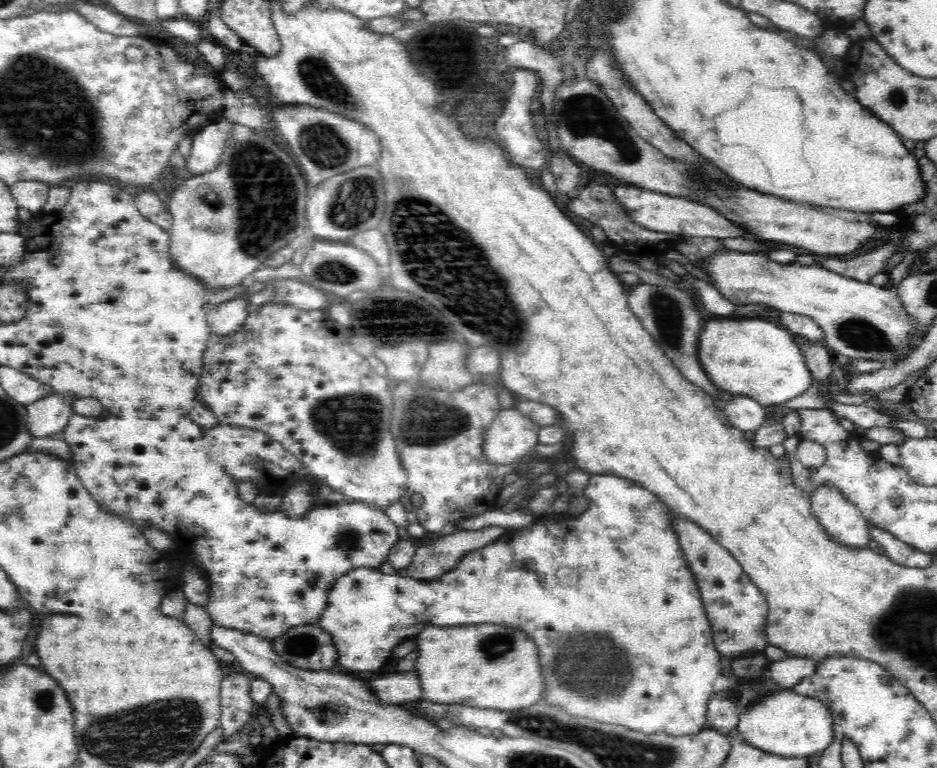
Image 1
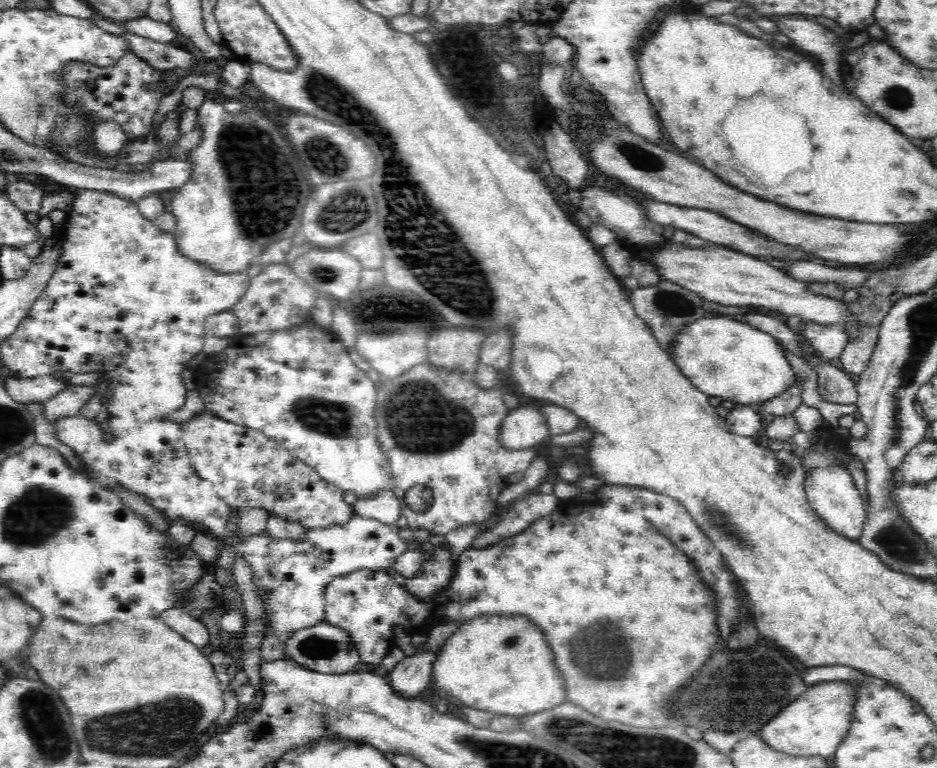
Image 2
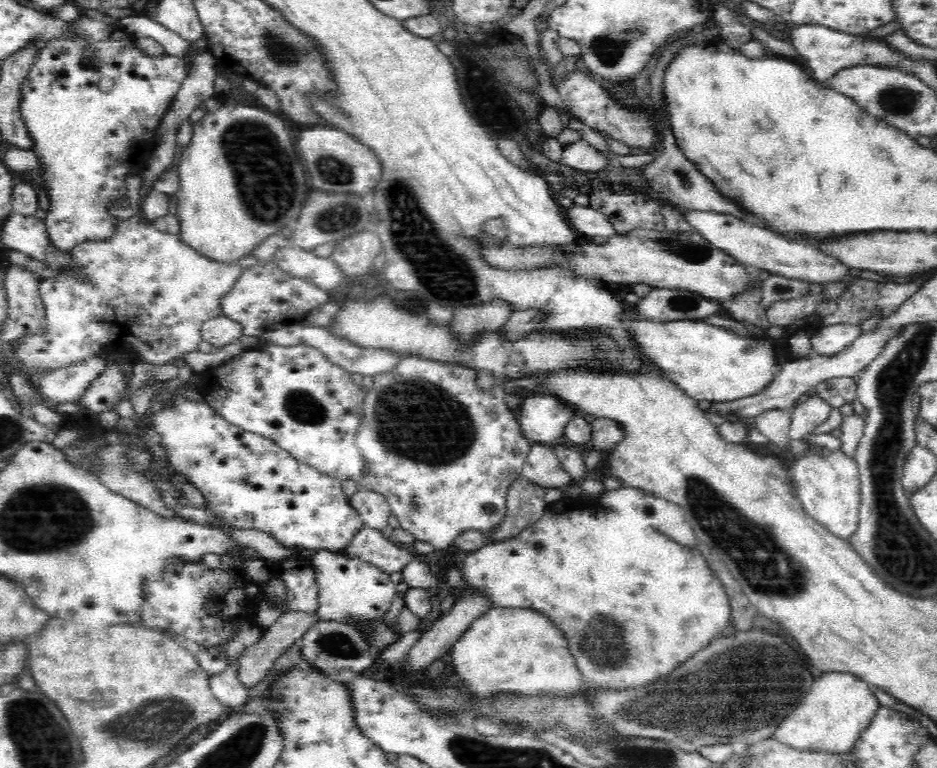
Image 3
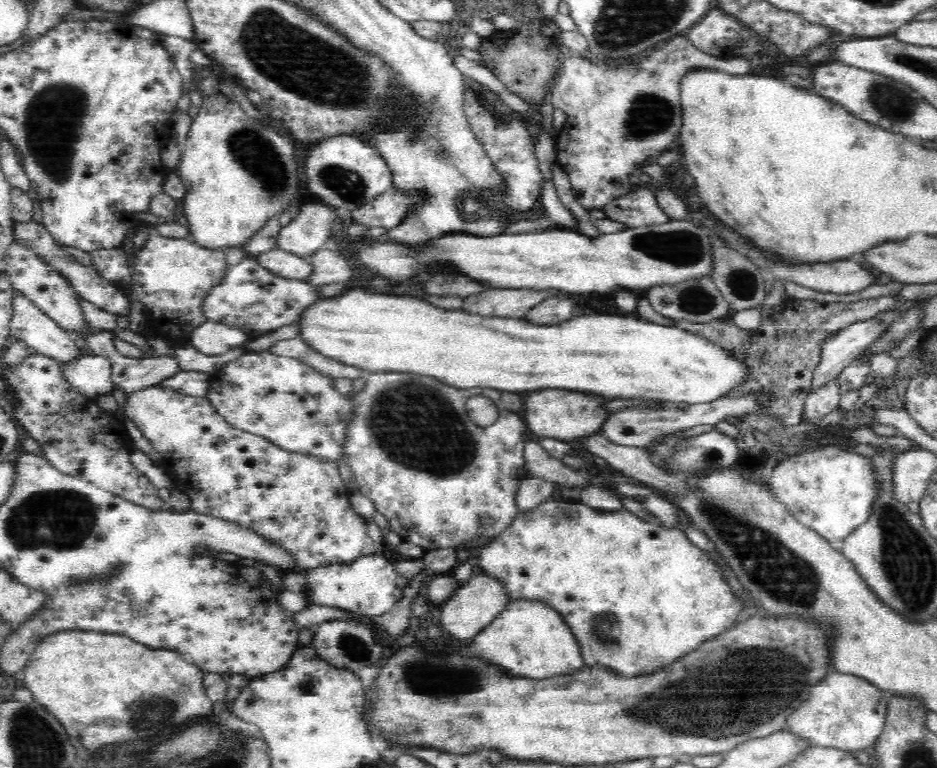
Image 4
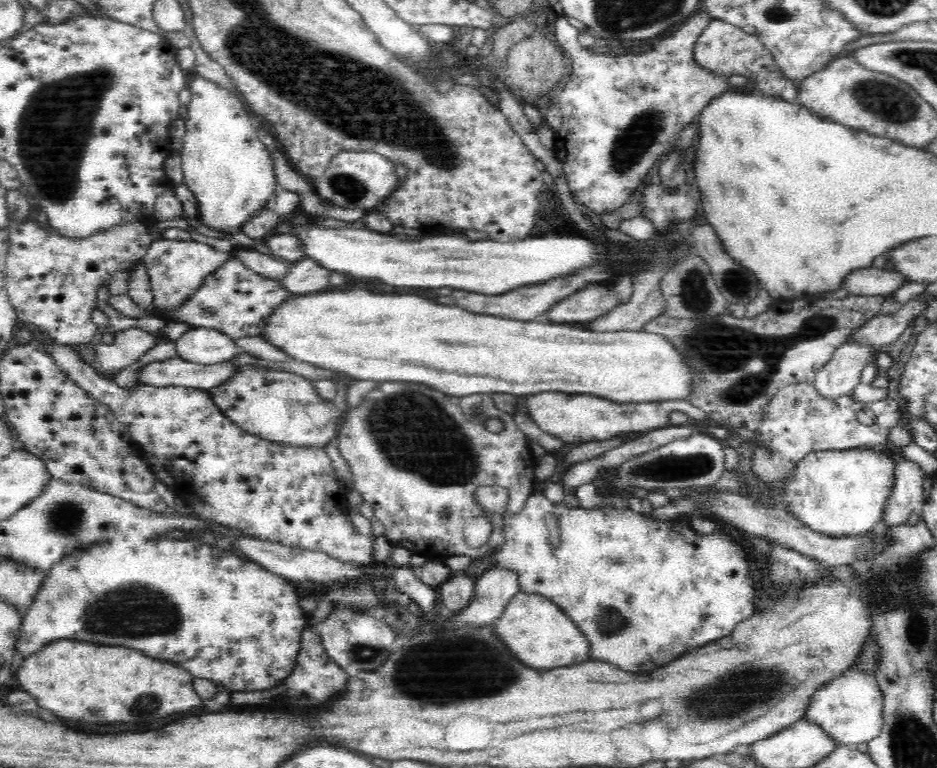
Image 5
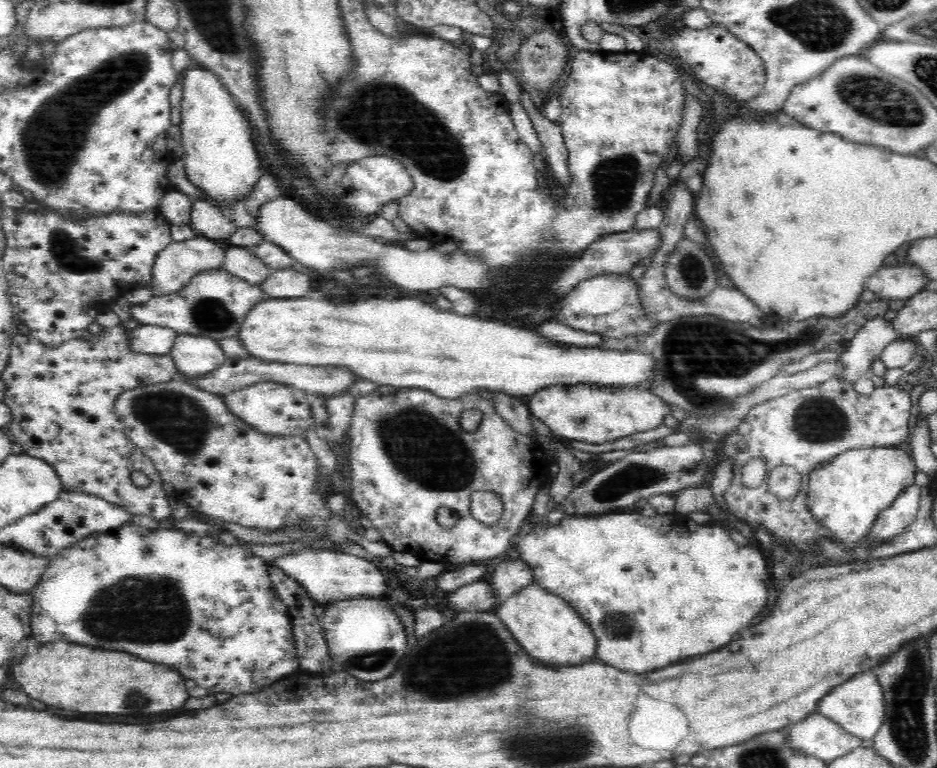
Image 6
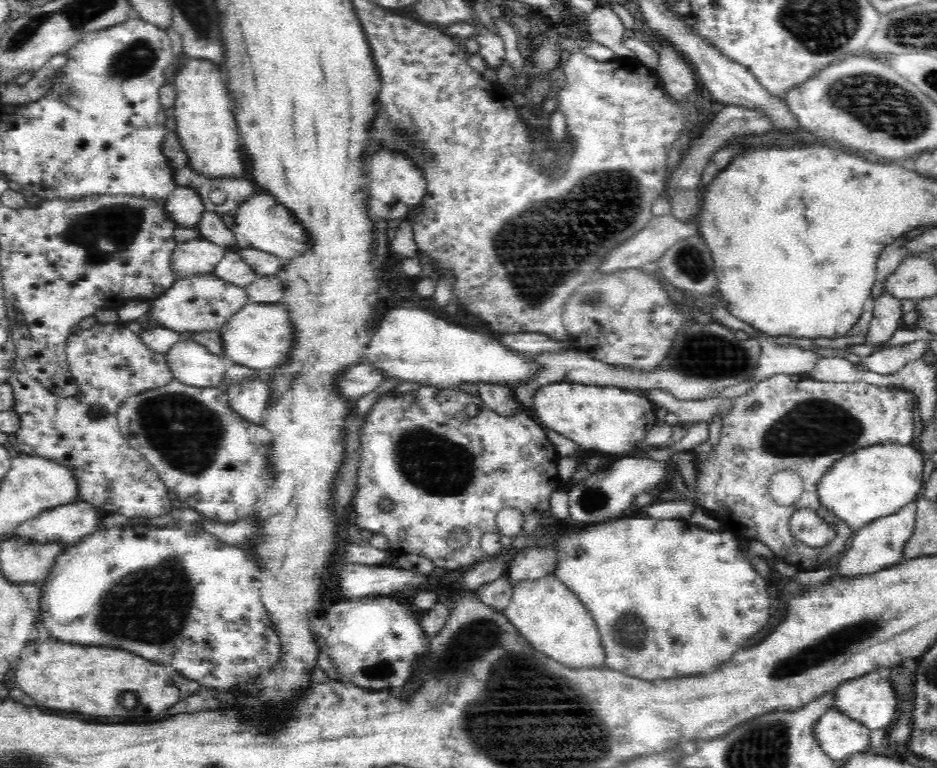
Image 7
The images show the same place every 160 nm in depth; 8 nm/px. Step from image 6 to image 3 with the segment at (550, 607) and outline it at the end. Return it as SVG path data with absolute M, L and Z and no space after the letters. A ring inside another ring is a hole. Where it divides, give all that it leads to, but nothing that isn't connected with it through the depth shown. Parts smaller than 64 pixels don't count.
M492 607L471 622L447 655L448 676L460 676L470 690L490 694L490 690L508 690L526 696L538 696L540 690L570 694L584 686L574 658L568 652L568 639L549 615L525 608Z

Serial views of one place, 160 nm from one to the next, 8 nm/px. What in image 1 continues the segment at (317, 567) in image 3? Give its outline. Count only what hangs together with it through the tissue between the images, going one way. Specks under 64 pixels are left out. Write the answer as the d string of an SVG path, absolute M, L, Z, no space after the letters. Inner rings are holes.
M591 475L590 483L588 487L581 493L589 498L590 502L588 508L583 512L578 512L577 514L562 513L558 514L558 510L554 510L554 514L544 514L544 516L536 517L536 520L530 526L520 526L517 529L506 529L506 532L490 544L479 548L478 550L473 550L468 552L460 563L457 566L454 566L450 572L447 572L440 580L432 581L422 581L420 579L414 579L412 577L406 577L404 574L384 574L379 571L378 568L373 569L370 567L362 567L361 569L352 569L349 573L343 573L338 577L338 580L334 582L332 588L329 590L328 600L326 603L326 608L324 613L321 614L318 624L322 627L322 630L328 631L334 638L334 645L336 645L338 653L340 653L340 658L338 658L338 666L336 670L345 671L345 672L356 672L362 673L370 671L380 671L392 654L392 649L396 648L398 644L413 639L422 630L429 626L456 626L456 625L477 625L482 623L494 623L494 624L504 624L506 626L518 627L522 631L525 631L526 634L532 637L533 641L537 643L538 650L540 650L540 661L541 669L544 673L544 681L546 686L546 694L543 699L546 703L554 702L554 706L561 706L564 710L568 710L570 714L577 715L580 718L592 718L598 722L606 722L608 724L620 725L630 730L638 731L639 733L644 734L656 734L658 732L670 735L684 735L684 734L698 734L702 732L706 724L706 710L707 706L710 703L710 700L714 697L714 682L720 674L724 674L725 671L721 670L720 656L716 648L712 627L710 626L710 621L708 620L706 611L704 610L704 603L702 602L702 597L694 580L694 573L688 567L684 552L682 547L680 547L680 542L678 542L678 535L674 532L674 527L672 527L672 512L671 510L654 494L650 493L648 490L641 489L640 486L635 485L631 481L627 481L627 478L615 477L614 475Z

